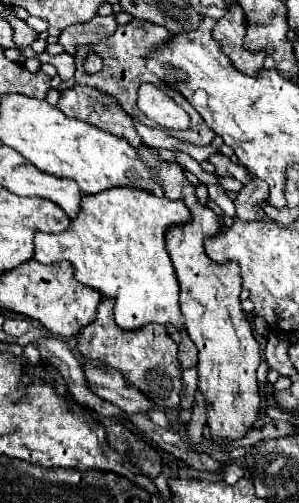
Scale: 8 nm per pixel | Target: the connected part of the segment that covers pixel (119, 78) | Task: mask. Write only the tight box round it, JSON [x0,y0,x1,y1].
[74,20,170,126]

